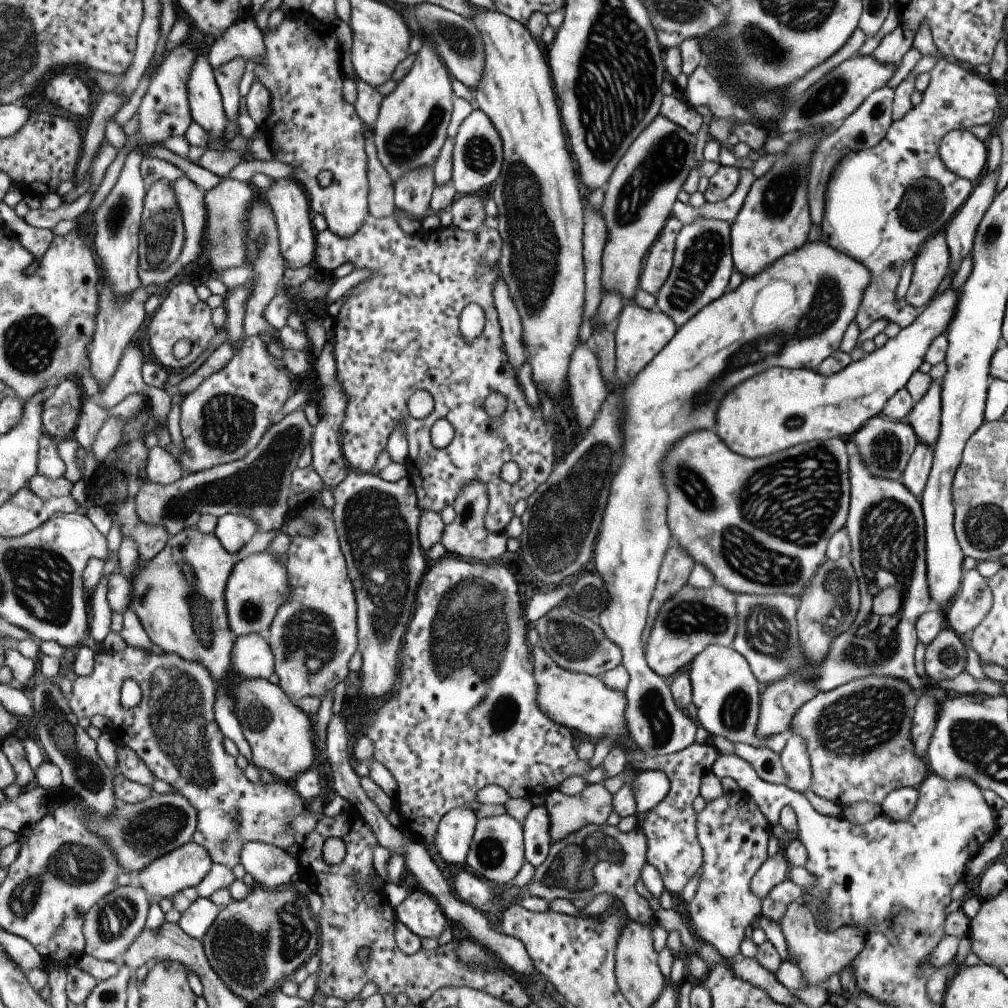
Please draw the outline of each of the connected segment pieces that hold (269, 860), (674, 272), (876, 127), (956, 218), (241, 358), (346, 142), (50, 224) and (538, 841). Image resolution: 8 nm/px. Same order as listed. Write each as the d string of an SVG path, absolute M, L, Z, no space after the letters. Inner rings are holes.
M247 842L243 846L243 862L247 872L253 876L255 886L279 888L291 884L293 876L299 874L299 860L281 846L265 842Z
M695 220L693 224L685 224L675 240L675 256L669 278L663 282L655 296L657 310L667 314L675 326L681 328L701 308L725 294L733 272L731 224L725 220Z
M881 88L881 90L875 90L871 92L863 102L861 106L849 114L841 126L827 134L815 148L815 154L811 158L811 166L809 166L809 174L831 174L831 170L837 168L837 164L851 152L861 152L861 150L869 150L869 148L875 148L875 144L879 144L889 126L893 124L893 100L895 100L895 88Z
M997 170L993 174L983 174L975 182L967 202L953 214L953 218L943 228L947 248L949 248L951 274L955 274L961 262L973 252L973 238L977 226L995 198L995 182L997 182Z
M249 338L225 370L213 374L195 394L181 402L181 434L185 442L181 462L185 474L205 472L247 458L263 442L273 426L273 418L279 416L289 396L293 394L287 368L275 360L263 338Z
M309 12L301 16L289 16L283 20L279 28L273 32L265 32L265 62L255 64L257 82L263 82L271 96L273 96L273 112L267 120L267 130L277 146L275 160L289 164L293 168L293 176L309 194L311 208L317 214L323 214L329 220L329 228L337 232L343 238L351 238L361 230L367 222L367 216L371 212L371 180L369 180L369 154L367 154L367 130L365 122L359 116L359 110L355 104L345 102L343 96L343 80L345 80L345 68L343 68L343 42L339 38L339 32L333 24L325 24L319 18L311 16ZM331 172L333 182L331 186L319 184L319 174Z
M105 140L103 146L101 146L99 156L97 156L95 162L93 162L93 188L91 188L87 194L83 194L79 200L75 200L73 204L69 204L69 206L63 204L63 206L61 206L59 210L55 210L55 212L47 212L47 210L41 210L41 208L35 208L35 210L29 208L29 212L23 216L25 224L31 224L33 228L39 228L39 230L51 230L51 228L55 228L61 220L77 220L81 214L85 214L85 212L89 210L91 198L95 196L97 188L99 188L101 182L103 182L103 176L105 176L107 168L115 162L117 156L119 156L119 148Z
M533 806L529 816L523 820L523 838L525 838L525 860L535 868L541 868L551 856L553 842L549 838L551 816L547 806Z

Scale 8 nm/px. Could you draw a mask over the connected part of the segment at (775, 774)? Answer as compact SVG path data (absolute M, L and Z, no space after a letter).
M735 744L733 748L735 748L733 754L747 760L763 782L767 782L767 784L785 784L787 782L785 772L781 768L781 758L777 752L771 752L765 746L753 748L747 744Z

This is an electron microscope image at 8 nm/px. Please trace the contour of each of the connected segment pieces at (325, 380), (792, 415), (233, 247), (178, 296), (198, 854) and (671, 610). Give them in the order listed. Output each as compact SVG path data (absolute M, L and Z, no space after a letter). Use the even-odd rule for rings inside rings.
M327 316L325 320L321 320L321 326L325 328L325 348L323 352L315 358L315 370L317 370L317 380L321 384L319 388L319 400L317 400L317 410L319 410L319 424L315 426L315 436L311 442L313 448L313 466L317 468L317 472L321 474L321 478L325 480L327 488L337 488L343 484L343 480L349 476L349 460L343 452L343 422L347 416L347 408L349 408L349 394L339 378L339 360L335 358L335 344L337 344L337 336L335 336L335 318Z
M945 288L935 294L935 298L921 310L921 314L915 318L915 322L903 330L897 332L895 338L887 340L879 350L871 352L869 356L861 358L859 362L851 362L845 370L833 376L821 376L815 370L787 370L787 368L769 368L757 376L751 376L749 380L737 384L731 388L723 400L717 406L715 412L715 428L713 432L723 440L723 444L741 456L755 458L755 456L767 456L773 452L779 452L787 446L809 442L809 440L823 440L831 436L841 434L855 434L865 422L873 416L879 416L883 412L885 402L895 396L905 384L909 382L911 374L919 370L919 366L925 362L925 354L935 338L947 332L951 320L955 318L955 306L959 302L959 290Z
M223 178L221 184L213 186L211 192L207 192L207 206L209 206L209 264L213 268L215 276L221 276L225 270L235 266L245 266L249 262L247 256L247 236L249 236L249 216L251 204L257 196L257 190L251 188L249 182L237 182Z
M179 284L175 286L169 296L163 300L161 308L157 310L157 314L153 316L151 324L149 324L149 344L153 350L153 356L159 360L161 366L167 366L169 370L185 370L191 368L209 348L211 342L219 336L219 326L215 326L215 310L211 308L209 302L205 302L199 294L199 288L195 288L193 284ZM179 340L189 340L193 344L193 350L187 358L175 358L175 344Z
M193 840L187 846L181 846L179 850L171 852L169 856L155 860L151 866L147 866L147 870L143 870L139 874L139 882L141 882L141 888L149 890L151 898L173 900L179 892L183 892L187 888L197 888L205 880L205 876L211 872L211 866L213 866L213 860L211 860L209 852Z
M683 586L673 598L669 598L657 614L653 630L643 646L647 666L661 678L685 670L693 658L707 646L725 646L733 644L737 634L737 604L735 594L723 586L709 586L707 590Z

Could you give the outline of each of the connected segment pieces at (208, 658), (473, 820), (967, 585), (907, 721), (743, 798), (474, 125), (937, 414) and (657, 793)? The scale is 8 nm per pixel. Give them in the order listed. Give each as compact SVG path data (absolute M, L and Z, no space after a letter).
M195 526L187 528L171 536L165 550L135 572L131 608L141 616L157 650L179 654L191 662L203 662L215 676L217 686L225 684L225 688L233 692L237 700L235 710L253 748L253 764L261 770L269 770L275 780L291 784L299 774L309 772L317 760L315 724L307 712L287 696L283 686L275 686L269 680L235 678L231 668L237 636L229 624L227 584L235 566L253 554L265 552L273 538L275 532L259 532L239 554L231 554L215 532L205 534Z
M457 808L445 816L439 826L439 832L435 834L435 844L447 866L455 870L465 868L471 856L477 828L479 814L475 812L475 808Z
M963 570L961 586L949 608L945 610L945 624L959 634L959 638L969 636L989 614L993 606L993 594L987 580L979 570Z
M867 676L851 680L831 692L815 694L791 718L789 732L801 736L811 762L811 792L835 802L837 806L853 806L857 802L881 804L895 788L917 788L925 778L925 766L917 758L911 742L911 720L915 714L917 692L907 682L895 678Z
M737 790L735 794L721 794L719 798L709 802L697 814L695 826L697 826L697 840L703 850L703 874L701 874L693 900L687 904L687 914L689 914L693 930L697 932L697 940L701 938L703 944L713 946L719 952L719 956L723 956L723 960L733 960L733 958L741 956L739 944L745 938L749 924L755 918L761 918L761 898L753 896L751 878L761 868L761 864L769 858L767 842L771 836L773 822L767 822L765 814L757 808L757 804L751 796Z
M479 108L475 114L471 114L459 134L457 134L457 146L455 146L455 172L453 172L453 182L457 190L467 196L467 194L489 194L493 184L501 178L503 166L505 166L505 140L495 122Z
M929 384L927 392L915 402L913 410L905 416L905 422L913 428L919 442L935 446L941 426L941 384Z
M651 770L651 772L639 772L629 786L635 792L635 802L637 802L635 814L639 814L655 808L669 794L671 782L665 772Z

